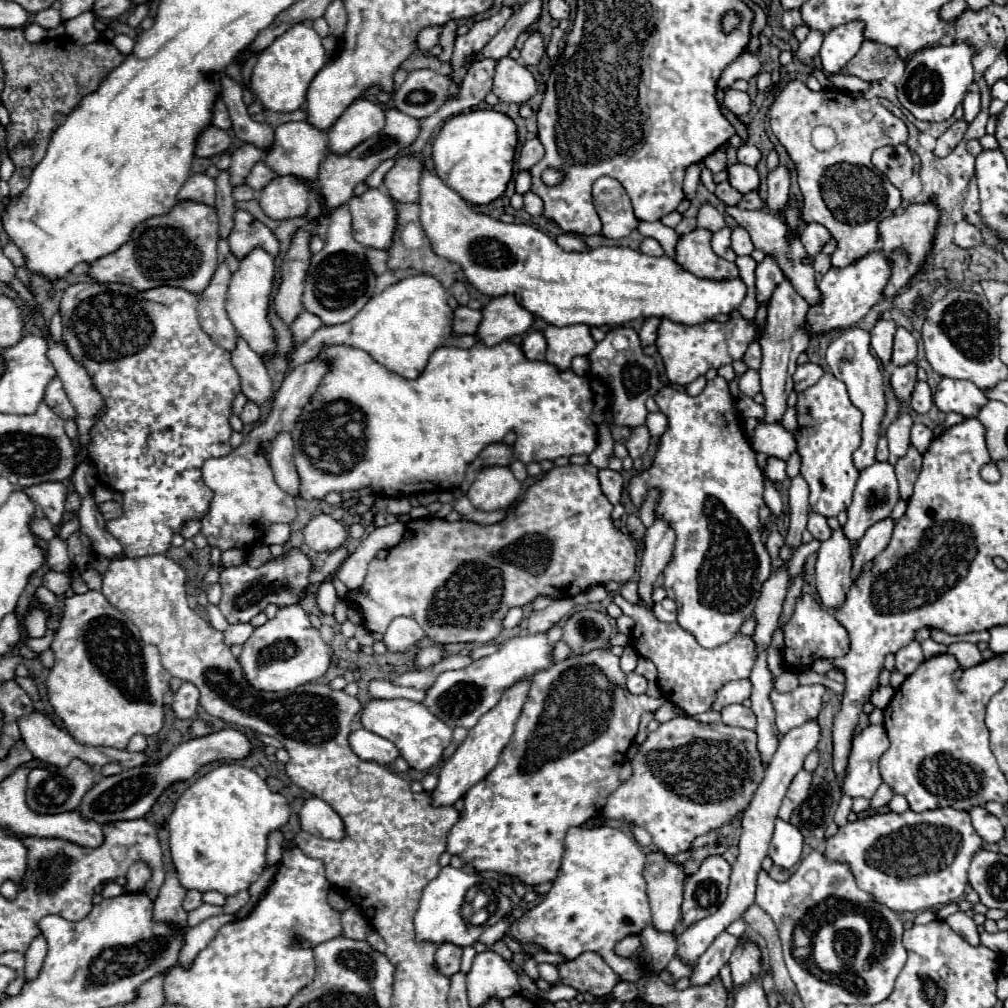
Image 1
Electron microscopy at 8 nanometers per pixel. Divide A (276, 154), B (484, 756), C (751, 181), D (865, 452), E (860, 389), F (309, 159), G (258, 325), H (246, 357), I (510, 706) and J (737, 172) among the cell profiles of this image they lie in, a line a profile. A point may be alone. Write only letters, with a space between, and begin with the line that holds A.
A F
B I
C J
D E
G
H

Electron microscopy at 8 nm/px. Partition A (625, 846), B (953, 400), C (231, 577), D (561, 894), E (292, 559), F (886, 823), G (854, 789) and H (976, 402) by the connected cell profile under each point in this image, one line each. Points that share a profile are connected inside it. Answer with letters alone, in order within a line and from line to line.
A D
B H
C E
F
G

